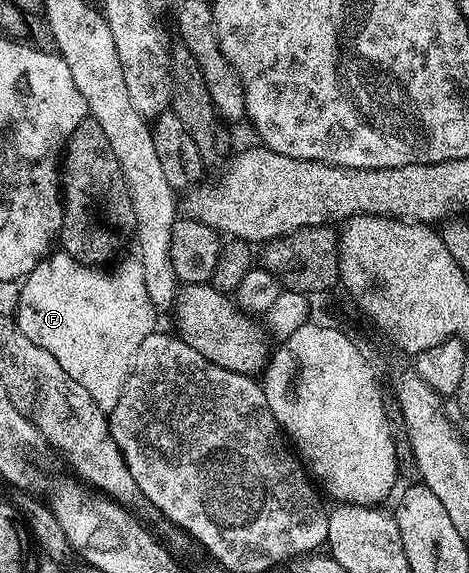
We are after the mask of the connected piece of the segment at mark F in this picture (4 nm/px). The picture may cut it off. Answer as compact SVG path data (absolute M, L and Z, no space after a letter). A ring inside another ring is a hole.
M52 252L35 265L19 287L17 321L21 332L25 332L33 344L45 348L45 352L49 352L49 356L53 356L53 360L57 360L57 364L61 364L105 412L117 404L131 375L131 365L135 363L141 340L156 329L157 311L149 300L149 292L145 292L145 271L138 257L126 258L118 263L120 266L112 274L106 274L106 269L85 266L65 253Z

